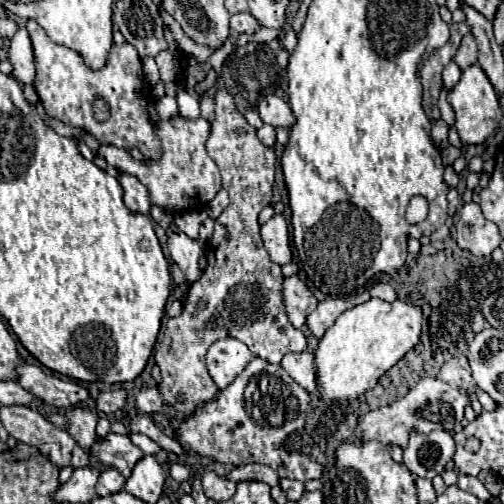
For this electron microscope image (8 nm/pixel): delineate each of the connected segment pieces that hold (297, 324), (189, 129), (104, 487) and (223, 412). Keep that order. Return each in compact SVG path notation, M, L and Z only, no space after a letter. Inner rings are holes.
M293 275L283 281L281 295L283 295L285 311L287 311L291 325L295 329L301 329L305 325L307 315L315 309L317 301L315 301L313 293L307 289L307 285L297 275Z
M177 115L169 121L159 121L155 125L155 133L161 139L161 159L157 161L137 161L125 149L113 145L101 145L97 149L97 155L105 157L107 165L115 167L117 171L135 175L147 187L151 203L159 205L167 213L205 209L221 189L221 173L205 151L205 143L211 135L211 123L203 117L185 119Z
M105 469L101 475L99 475L99 481L97 481L97 485L95 485L95 491L97 491L97 495L101 495L101 497L105 497L105 495L113 495L113 493L119 493L121 489L123 489L123 485L125 485L125 477L119 473L119 471L115 471L115 469Z
M253 357L245 371L237 375L235 381L229 387L225 387L217 399L205 403L197 413L193 413L185 421L171 419L171 425L177 429L179 441L187 443L201 455L233 465L269 465L281 477L305 483L322 478L325 468L305 455L283 453L279 449L281 443L289 437L289 433L305 425L307 407L309 393L303 387L299 387L283 371L281 365L273 365L259 357Z

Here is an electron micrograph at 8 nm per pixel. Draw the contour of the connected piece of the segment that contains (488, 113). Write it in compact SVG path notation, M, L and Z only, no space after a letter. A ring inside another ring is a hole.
M477 63L471 65L471 67L467 67L461 73L459 83L453 85L453 89L449 91L447 101L449 101L449 105L455 111L455 129L457 129L459 137L461 137L461 141L467 143L467 145L481 145L481 143L485 143L485 139L489 135L493 135L495 129L499 127L501 109L499 109L497 93L491 87L487 75L483 73L483 69Z

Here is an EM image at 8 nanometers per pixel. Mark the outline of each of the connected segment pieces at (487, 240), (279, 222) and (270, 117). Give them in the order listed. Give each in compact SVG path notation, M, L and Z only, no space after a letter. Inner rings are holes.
M465 203L455 215L457 245L477 257L489 257L501 245L501 235L495 223L487 221L477 203Z
M273 215L265 225L261 225L261 239L269 259L277 265L291 261L291 247L287 235L287 223L281 215Z
M267 95L257 103L257 111L263 119L263 123L269 123L273 127L291 127L295 123L295 115L287 101L283 101L277 95Z

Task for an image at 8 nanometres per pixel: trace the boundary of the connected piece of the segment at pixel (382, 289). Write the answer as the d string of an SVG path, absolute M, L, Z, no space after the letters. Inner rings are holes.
M377 283L377 285L373 285L369 289L369 293L371 293L371 297L379 297L379 299L383 299L387 303L393 303L397 299L397 293L389 283Z

